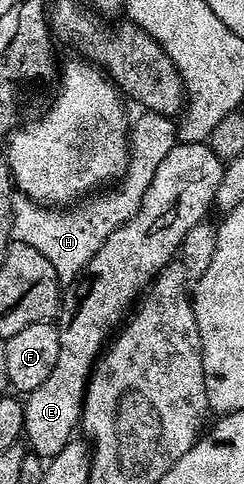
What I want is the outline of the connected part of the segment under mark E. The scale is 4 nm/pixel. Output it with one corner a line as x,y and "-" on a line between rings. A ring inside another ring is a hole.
181,141
167,153
143,195
137,214
121,225
119,235
106,239
76,278
74,289
64,294
56,322
59,359
55,359
51,375
23,401
23,437
38,458
59,455
63,447
74,440
76,433
73,432
78,432
81,423
81,407
85,404
89,378
111,337
109,328
122,324
125,309
134,308
146,286
176,256
187,231
206,220
205,212
214,204
226,168
216,151
207,146
199,141

